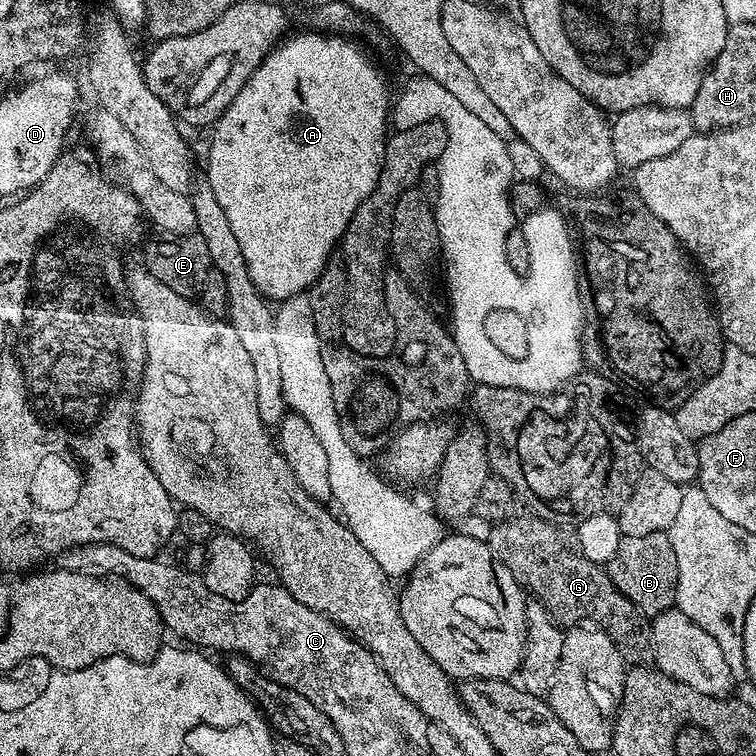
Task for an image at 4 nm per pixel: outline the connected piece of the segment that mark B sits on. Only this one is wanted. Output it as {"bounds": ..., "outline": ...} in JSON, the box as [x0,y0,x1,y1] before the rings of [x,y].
{"bounds":[606,532,678,618],"outline":[[[667,532],[621,536],[618,550],[607,562],[606,571],[613,586],[649,618],[655,618],[675,605],[678,558],[674,558],[674,546]]]}

